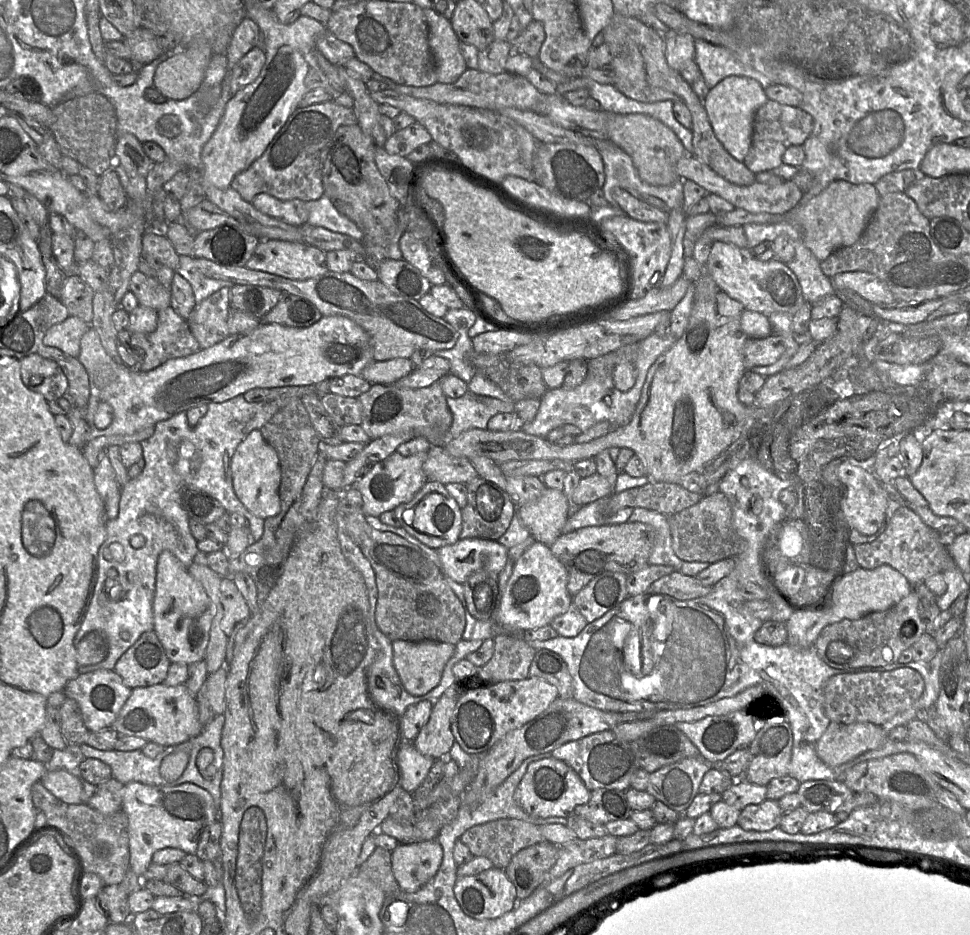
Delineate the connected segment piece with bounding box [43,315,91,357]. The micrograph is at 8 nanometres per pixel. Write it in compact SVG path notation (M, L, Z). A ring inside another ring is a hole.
M69 315L65 321L47 330L43 343L46 346L57 348L69 356L78 357L81 338L90 327L91 325L82 319Z

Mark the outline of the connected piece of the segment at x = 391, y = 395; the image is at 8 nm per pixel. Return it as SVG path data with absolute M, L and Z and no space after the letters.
M441 381L415 389L397 385L372 384L371 388L358 399L362 406L361 426L371 440L390 434L412 434L415 437L425 437L431 445L443 446L443 437L453 420Z

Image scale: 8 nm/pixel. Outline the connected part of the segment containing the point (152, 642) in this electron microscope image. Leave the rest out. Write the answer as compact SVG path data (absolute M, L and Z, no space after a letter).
M154 630L143 633L118 659L114 671L129 688L163 683L171 662Z

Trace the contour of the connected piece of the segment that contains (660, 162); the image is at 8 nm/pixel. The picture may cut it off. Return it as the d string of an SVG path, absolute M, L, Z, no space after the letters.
M639 113L625 114L616 117L610 132L602 131L602 135L631 157L642 181L654 186L668 186L682 180L676 174L676 164L687 151L676 134L661 121Z

